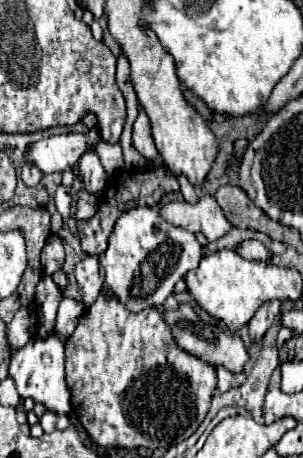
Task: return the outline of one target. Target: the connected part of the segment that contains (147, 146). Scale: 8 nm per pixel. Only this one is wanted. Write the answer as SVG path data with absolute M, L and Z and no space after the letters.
M139 110L139 116L133 124L133 146L139 150L139 154L143 154L147 160L155 160L157 158L157 148L151 136L151 122L147 118L147 114L143 110Z

